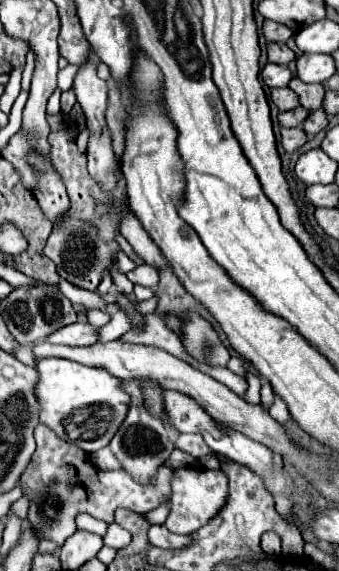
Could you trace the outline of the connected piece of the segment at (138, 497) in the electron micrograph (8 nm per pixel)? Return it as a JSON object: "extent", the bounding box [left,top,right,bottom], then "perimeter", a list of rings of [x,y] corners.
{"extent":[19,423,171,545],"perimeter":[[[39,423],[39,439],[33,461],[35,463],[27,467],[19,481],[25,493],[31,495],[29,519],[31,525],[39,529],[43,539],[53,539],[59,545],[63,545],[67,535],[75,533],[77,511],[87,511],[89,515],[111,525],[117,507],[127,507],[135,513],[147,513],[171,497],[171,467],[163,465],[157,473],[157,479],[151,481],[151,485],[139,485],[137,481],[131,481],[131,477],[127,477],[127,473],[123,471],[101,471],[89,459],[85,465],[85,451],[75,449],[75,445],[59,439],[43,423]]]}

